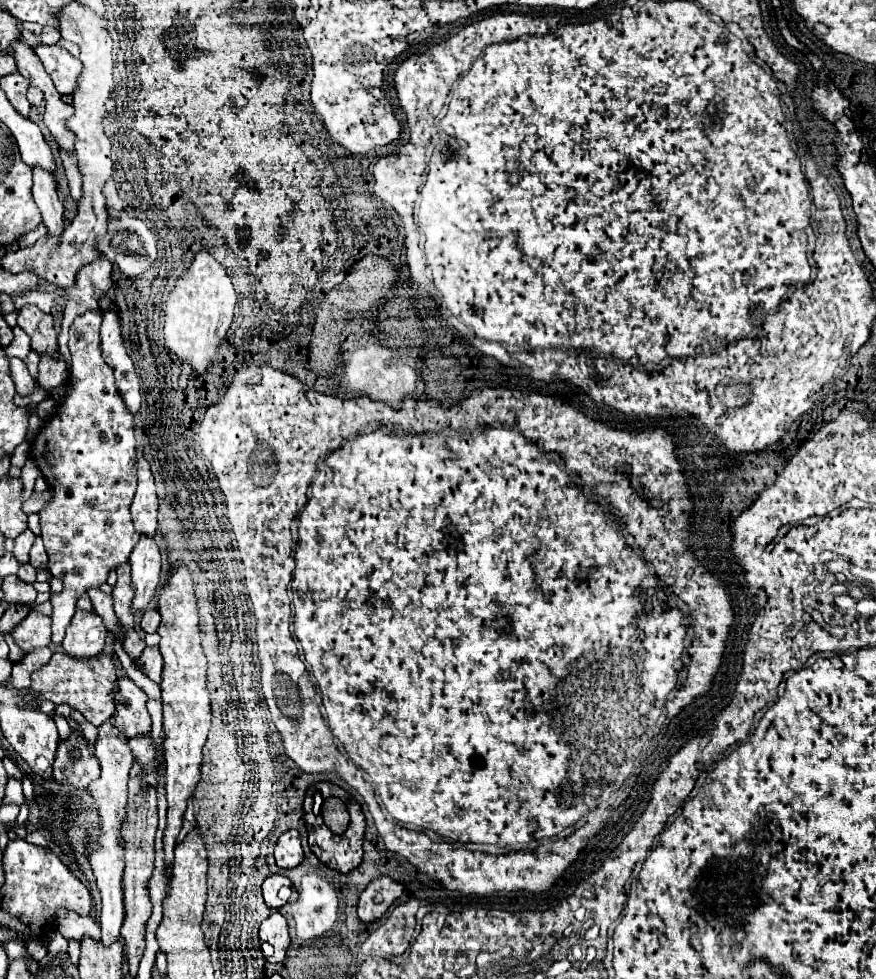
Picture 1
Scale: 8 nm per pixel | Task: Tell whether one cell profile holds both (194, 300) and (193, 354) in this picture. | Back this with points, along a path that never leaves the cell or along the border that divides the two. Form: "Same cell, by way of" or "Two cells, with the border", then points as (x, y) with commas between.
Same cell, by way of (193, 327)

